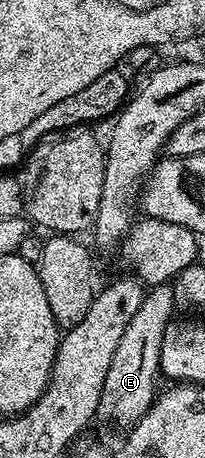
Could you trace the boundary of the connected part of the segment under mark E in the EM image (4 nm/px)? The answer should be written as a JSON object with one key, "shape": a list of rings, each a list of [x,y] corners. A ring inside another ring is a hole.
{"shape":[[[152,285],[145,290],[142,305],[138,307],[138,313],[134,313],[133,320],[126,327],[126,333],[122,333],[122,341],[118,341],[118,350],[110,360],[110,370],[106,372],[106,385],[102,385],[102,397],[96,410],[99,422],[113,423],[116,427],[131,429],[150,410],[152,401],[158,394],[156,379],[161,378],[162,337],[166,333],[166,325],[172,322],[175,311],[176,305],[171,286]]]}

